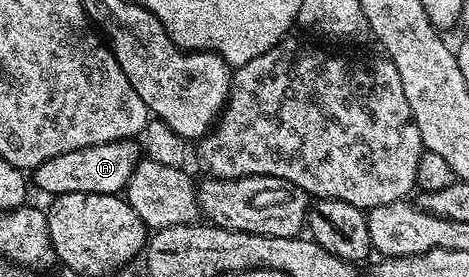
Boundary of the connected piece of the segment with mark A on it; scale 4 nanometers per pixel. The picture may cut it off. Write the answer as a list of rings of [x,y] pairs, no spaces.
[[[122,138],[118,142],[92,144],[88,148],[76,148],[76,152],[64,152],[44,164],[34,167],[32,182],[49,196],[59,194],[116,194],[121,195],[130,183],[132,172],[140,161],[140,146],[137,141]]]

